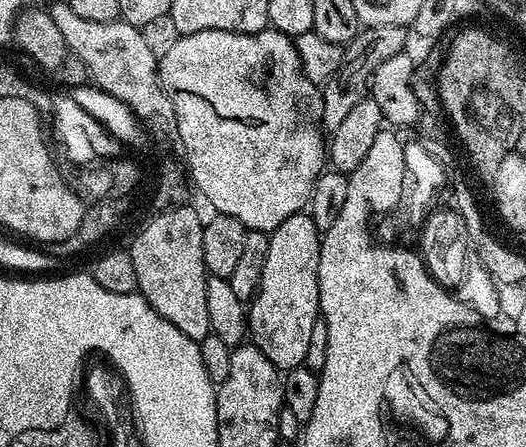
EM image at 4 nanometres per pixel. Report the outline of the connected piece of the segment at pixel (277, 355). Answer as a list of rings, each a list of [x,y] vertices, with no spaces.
[[[299,212],[288,216],[288,220],[284,220],[284,224],[280,224],[276,229],[269,231],[270,243],[268,244],[268,260],[264,263],[264,276],[258,285],[258,292],[254,295],[248,306],[248,334],[252,339],[253,345],[260,348],[260,352],[264,352],[264,356],[268,356],[268,360],[272,360],[272,364],[278,371],[285,372],[294,370],[297,366],[303,365],[308,356],[308,344],[312,340],[312,328],[316,324],[316,320],[320,316],[318,308],[318,265],[320,264],[320,248],[322,247],[322,239],[320,232],[316,228],[316,224],[310,219],[309,213]]]

